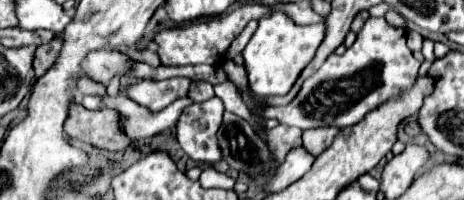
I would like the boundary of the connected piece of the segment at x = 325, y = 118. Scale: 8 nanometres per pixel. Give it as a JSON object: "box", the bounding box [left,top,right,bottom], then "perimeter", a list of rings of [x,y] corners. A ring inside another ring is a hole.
{"box":[236,18,420,130],"perimeter":[[[368,18],[362,30],[356,36],[356,42],[342,54],[330,54],[326,62],[312,74],[304,84],[300,94],[282,108],[268,106],[256,102],[248,92],[236,86],[242,94],[244,102],[260,110],[260,114],[268,118],[276,118],[280,124],[298,126],[302,130],[316,126],[352,126],[358,124],[368,112],[376,110],[376,106],[388,102],[388,98],[398,98],[404,90],[412,90],[418,78],[420,62],[412,56],[406,46],[406,28],[390,26],[384,18]]]}

